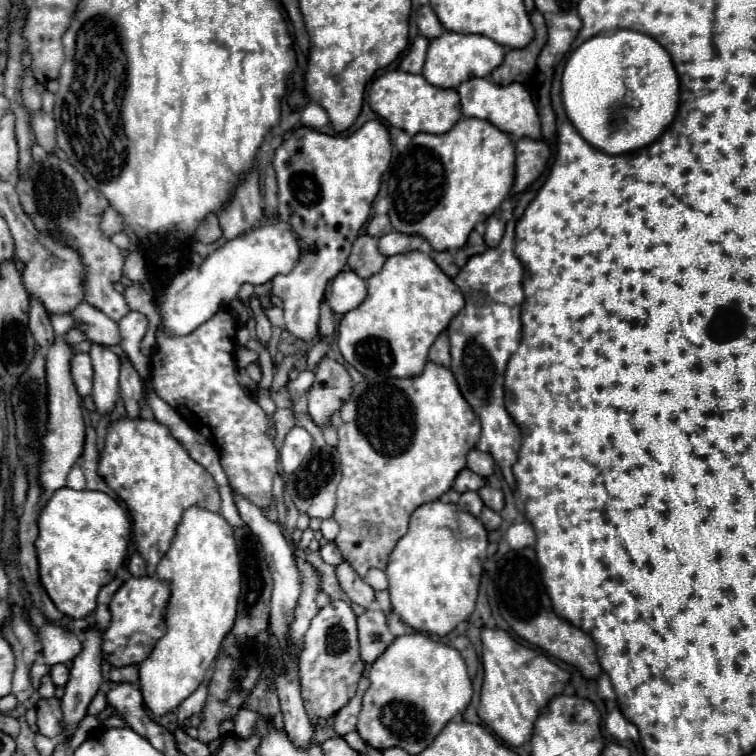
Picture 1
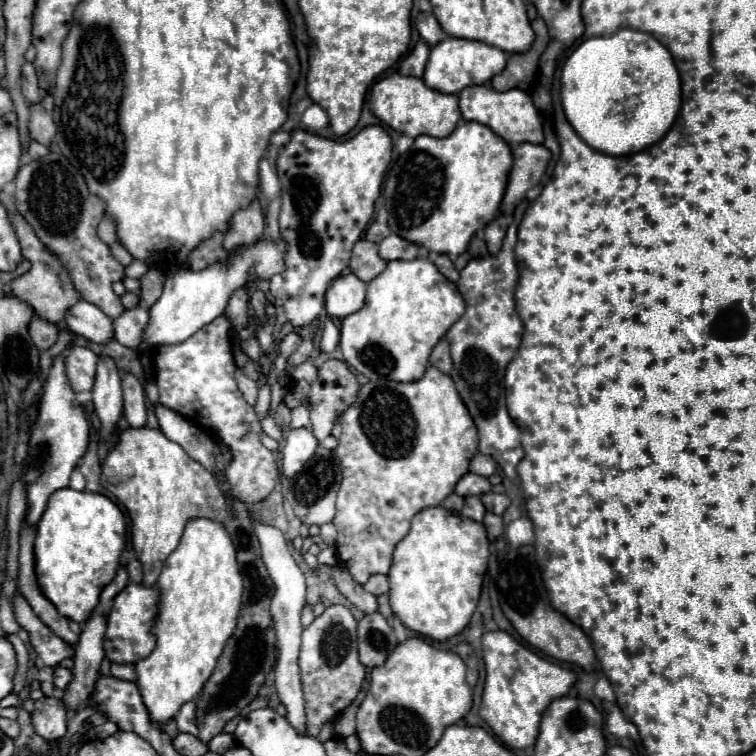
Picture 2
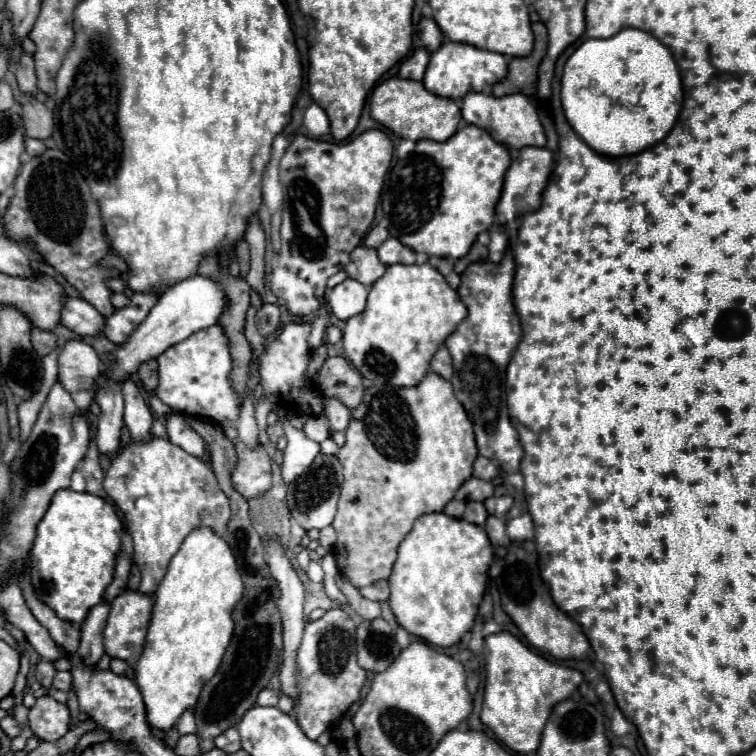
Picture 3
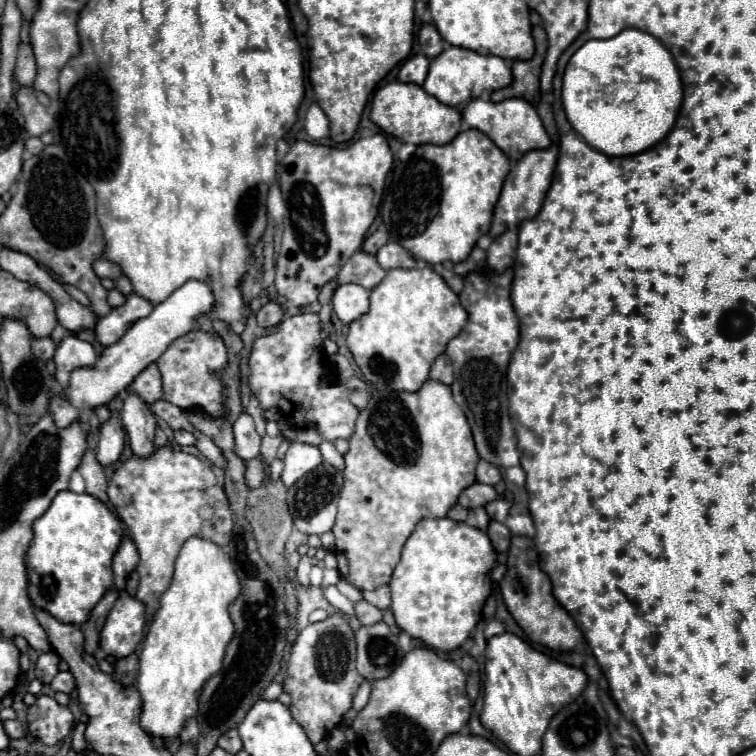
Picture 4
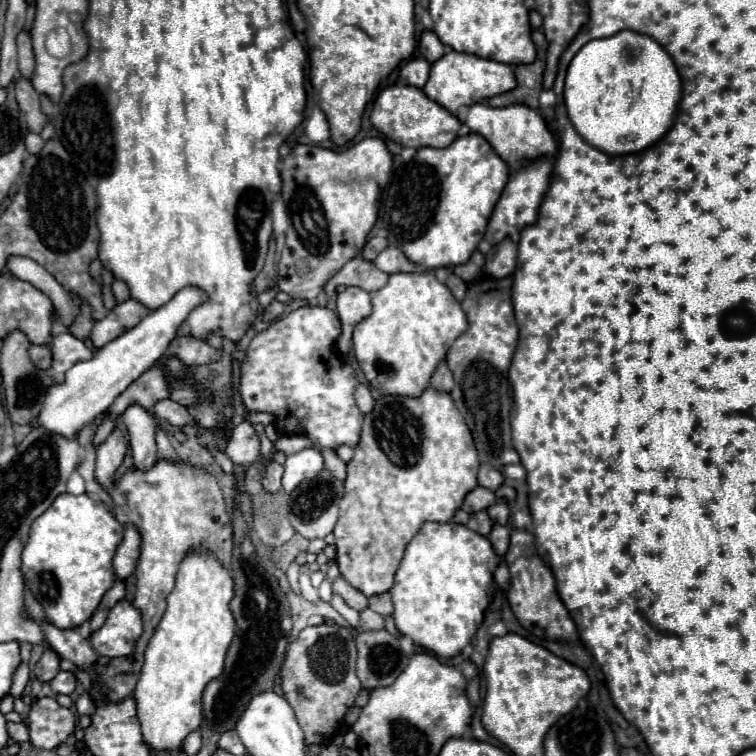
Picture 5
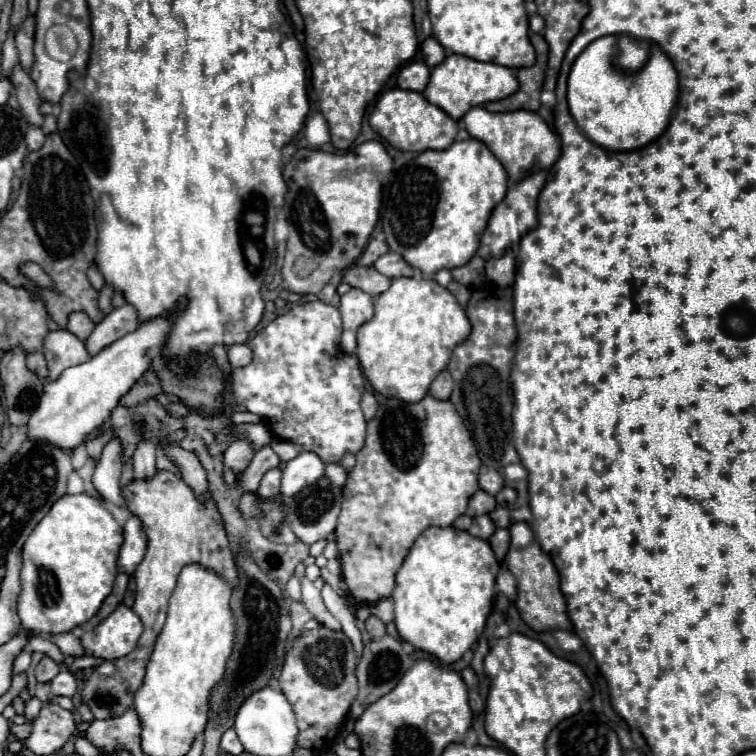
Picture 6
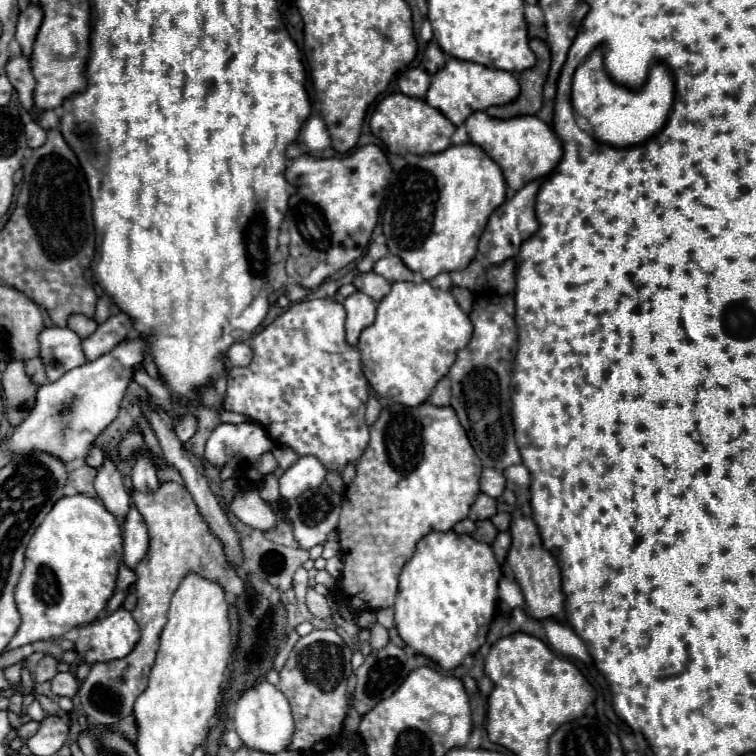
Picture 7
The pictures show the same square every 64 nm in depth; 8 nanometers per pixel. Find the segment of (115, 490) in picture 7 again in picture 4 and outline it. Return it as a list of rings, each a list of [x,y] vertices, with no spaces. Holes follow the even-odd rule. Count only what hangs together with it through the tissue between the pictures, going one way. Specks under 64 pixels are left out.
[[[116,396],[112,402],[106,404],[112,410],[112,416],[100,426],[100,440],[96,448],[96,458],[102,466],[114,464],[124,448],[124,428],[120,422],[120,410],[122,410],[122,398]]]

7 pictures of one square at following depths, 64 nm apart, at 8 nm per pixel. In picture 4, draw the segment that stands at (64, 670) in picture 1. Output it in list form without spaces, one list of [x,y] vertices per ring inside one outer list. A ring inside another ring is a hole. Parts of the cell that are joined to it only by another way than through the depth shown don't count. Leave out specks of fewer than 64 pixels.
[[[58,672],[58,674],[54,676],[54,680],[50,682],[50,688],[52,688],[52,690],[58,690],[58,692],[70,694],[70,692],[76,688],[74,676],[72,676],[70,672]]]

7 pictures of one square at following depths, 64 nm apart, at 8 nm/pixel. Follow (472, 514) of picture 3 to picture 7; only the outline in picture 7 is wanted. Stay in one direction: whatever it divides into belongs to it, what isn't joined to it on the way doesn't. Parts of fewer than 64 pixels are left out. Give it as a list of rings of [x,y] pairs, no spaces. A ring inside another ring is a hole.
[[[480,520],[476,522],[476,530],[472,532],[472,536],[480,542],[486,542],[486,544],[492,544],[492,540],[496,538],[498,530],[494,528],[494,524],[490,520]]]

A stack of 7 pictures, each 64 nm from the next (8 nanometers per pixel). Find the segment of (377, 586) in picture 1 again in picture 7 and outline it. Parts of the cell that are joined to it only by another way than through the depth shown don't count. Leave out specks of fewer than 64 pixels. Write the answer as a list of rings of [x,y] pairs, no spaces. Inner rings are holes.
[[[388,606],[388,608],[380,608],[374,612],[376,614],[376,620],[386,626],[386,628],[392,628],[394,626],[394,610]]]

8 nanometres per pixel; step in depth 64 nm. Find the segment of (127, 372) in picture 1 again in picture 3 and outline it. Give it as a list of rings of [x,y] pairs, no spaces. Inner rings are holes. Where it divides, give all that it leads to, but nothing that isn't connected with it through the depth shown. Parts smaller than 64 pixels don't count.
[[[124,380],[122,394],[124,394],[124,422],[132,434],[132,440],[148,440],[152,412],[148,408],[142,388],[134,380]]]

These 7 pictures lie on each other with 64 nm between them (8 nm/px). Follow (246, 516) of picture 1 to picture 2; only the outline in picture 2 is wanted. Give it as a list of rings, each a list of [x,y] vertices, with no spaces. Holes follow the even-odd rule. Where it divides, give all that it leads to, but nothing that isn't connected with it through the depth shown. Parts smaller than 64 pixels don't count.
[[[254,522],[254,534],[260,540],[262,546],[262,560],[268,568],[268,574],[274,582],[274,596],[272,596],[272,622],[276,626],[276,646],[278,646],[278,660],[274,666],[276,674],[276,690],[280,704],[286,708],[286,720],[288,724],[298,732],[306,734],[306,714],[304,714],[304,696],[302,696],[302,686],[300,686],[300,668],[298,668],[298,652],[300,652],[300,636],[302,636],[302,626],[300,626],[300,612],[302,606],[306,604],[306,582],[304,574],[294,562],[290,554],[288,540],[280,530],[274,526]]]

